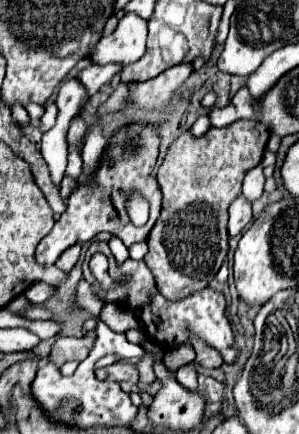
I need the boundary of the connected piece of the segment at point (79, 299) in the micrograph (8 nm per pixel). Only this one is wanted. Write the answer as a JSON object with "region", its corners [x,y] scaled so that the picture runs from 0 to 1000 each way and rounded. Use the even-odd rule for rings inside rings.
{"region":[[[271,641],[271,645],[264,645],[264,654],[258,654],[251,696],[258,696],[271,710],[284,710],[291,719],[304,719],[304,728],[331,728],[338,705],[351,700],[338,687],[324,687],[324,682],[311,677],[311,668],[304,668],[304,659],[291,654],[291,645],[284,645],[284,641]]]}

